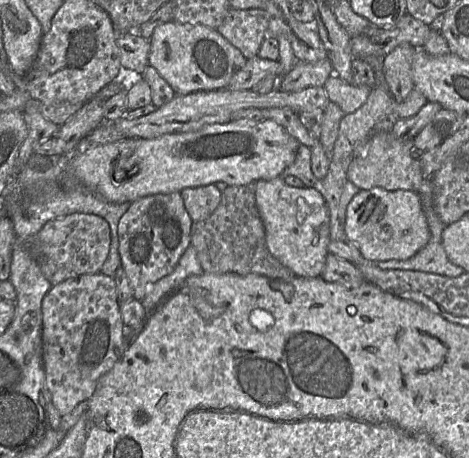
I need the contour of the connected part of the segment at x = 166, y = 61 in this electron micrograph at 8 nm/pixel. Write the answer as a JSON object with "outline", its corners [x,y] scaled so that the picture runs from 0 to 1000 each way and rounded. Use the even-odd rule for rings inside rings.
{"outline":[[[365,44],[335,57],[318,90],[316,140],[337,155],[377,207],[480,194],[527,131],[461,63],[429,52],[388,52]]]}

